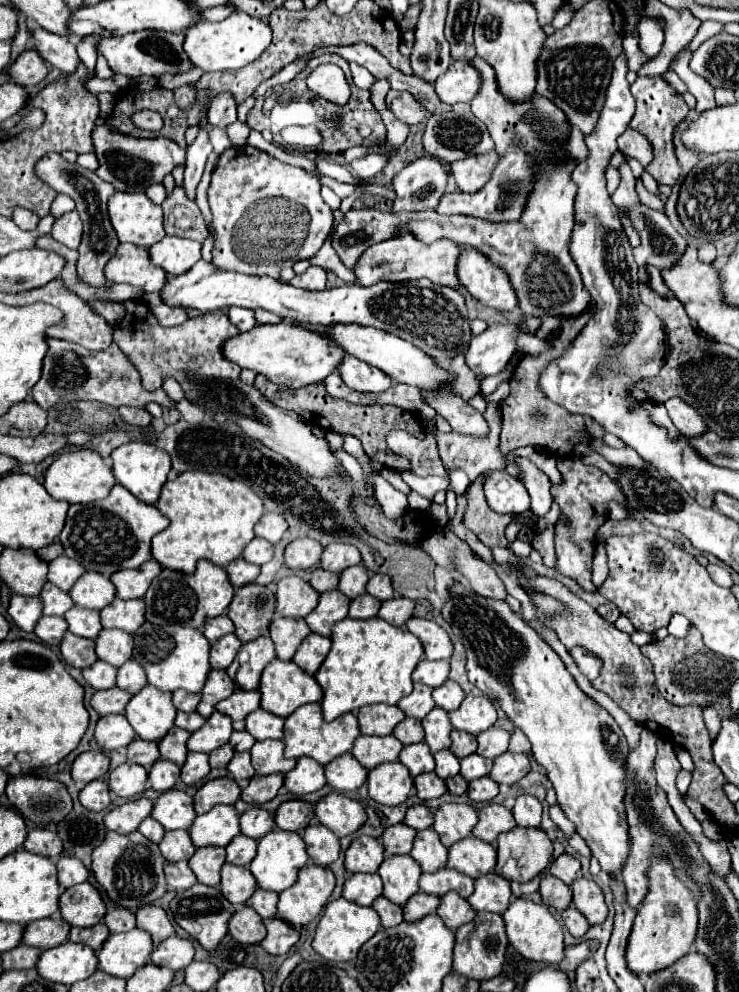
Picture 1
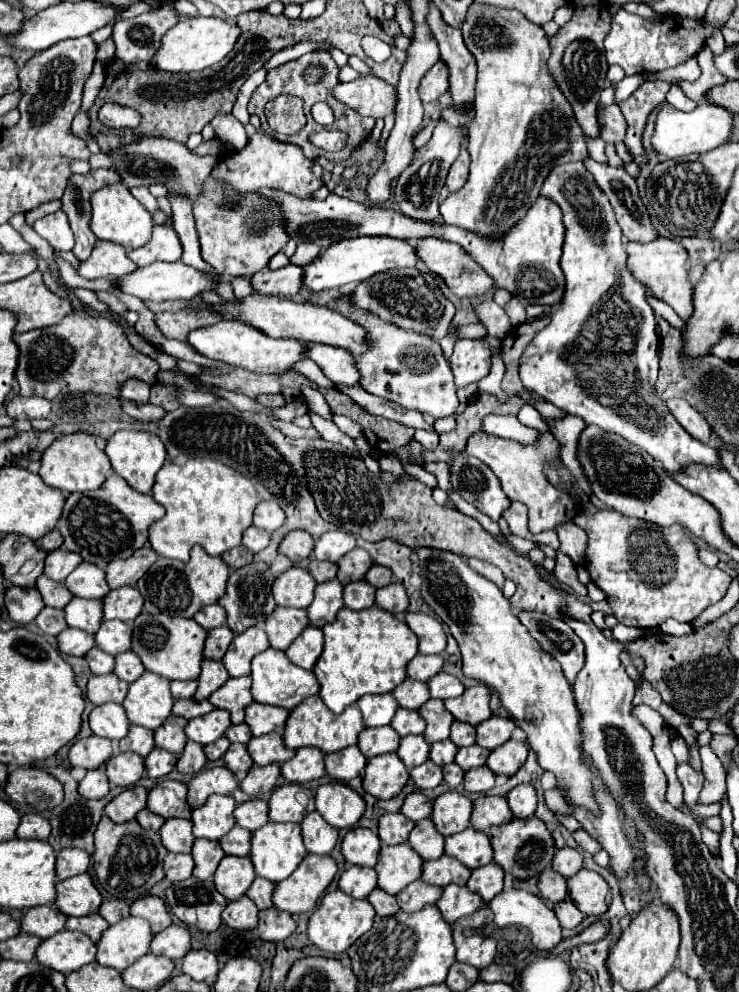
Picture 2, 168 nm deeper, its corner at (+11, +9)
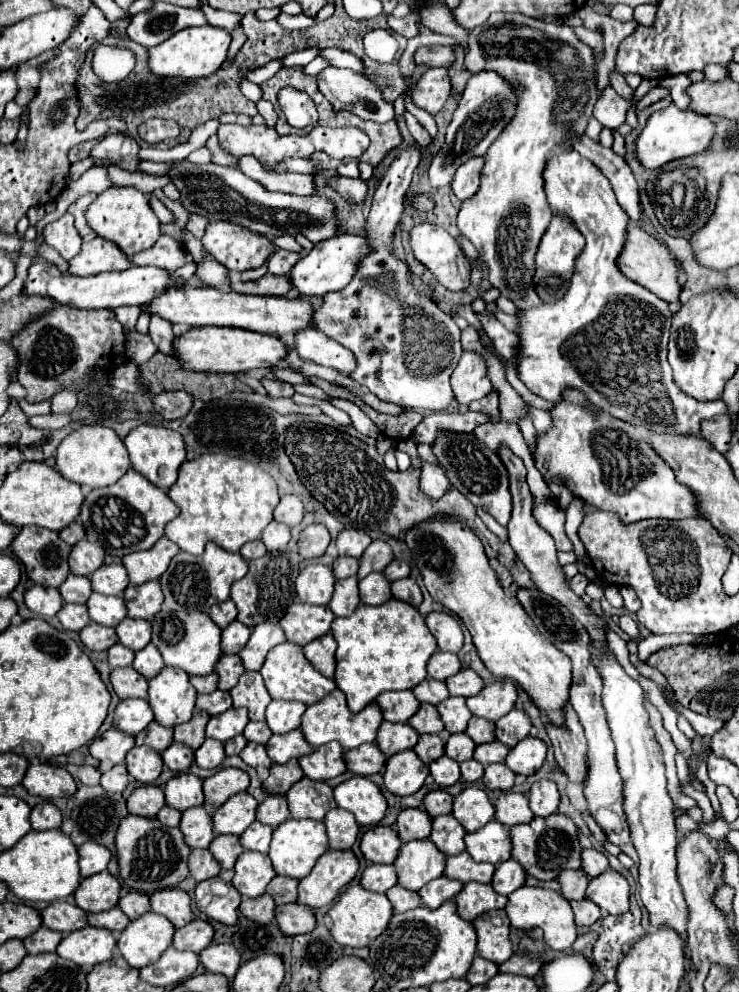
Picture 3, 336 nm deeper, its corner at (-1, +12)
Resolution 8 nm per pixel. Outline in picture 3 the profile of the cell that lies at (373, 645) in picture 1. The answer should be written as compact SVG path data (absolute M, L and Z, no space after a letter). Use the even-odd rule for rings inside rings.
M395 598L381 606L359 604L351 616L335 618L331 632L337 640L335 684L347 696L351 712L363 710L381 692L413 690L427 678L425 666L437 648L435 636L425 626L419 610Z

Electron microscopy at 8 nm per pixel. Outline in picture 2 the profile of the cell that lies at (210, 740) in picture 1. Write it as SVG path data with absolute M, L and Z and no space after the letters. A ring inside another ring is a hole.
M213 709L207 715L191 719L185 727L185 733L187 733L187 739L201 743L201 745L209 745L209 743L217 741L227 731L229 725L231 725L231 721L227 717L227 711Z

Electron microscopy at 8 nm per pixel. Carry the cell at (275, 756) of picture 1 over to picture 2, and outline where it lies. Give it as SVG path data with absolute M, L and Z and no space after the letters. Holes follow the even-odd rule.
M267 733L261 737L253 737L247 743L249 755L257 765L269 765L269 763L285 763L295 755L293 749L287 749L283 745L281 733Z

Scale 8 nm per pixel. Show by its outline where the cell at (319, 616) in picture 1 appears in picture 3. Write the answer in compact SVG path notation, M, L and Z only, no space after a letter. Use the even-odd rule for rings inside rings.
M343 578L335 582L335 592L329 602L329 608L335 616L351 616L359 606L357 594L357 578Z

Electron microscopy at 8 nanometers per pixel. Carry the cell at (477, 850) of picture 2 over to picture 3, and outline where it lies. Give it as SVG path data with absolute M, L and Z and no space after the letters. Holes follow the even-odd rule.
M491 820L481 830L465 834L467 852L475 862L501 864L511 858L511 840L507 838L509 830L499 822Z

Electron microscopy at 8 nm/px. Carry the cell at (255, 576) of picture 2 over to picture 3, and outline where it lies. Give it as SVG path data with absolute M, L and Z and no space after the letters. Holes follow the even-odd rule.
M291 550L269 552L263 558L249 562L249 572L231 586L231 600L239 610L237 620L249 628L261 622L277 624L287 612L287 608L295 602L295 592L293 592L295 574L299 574L299 556L297 552Z

